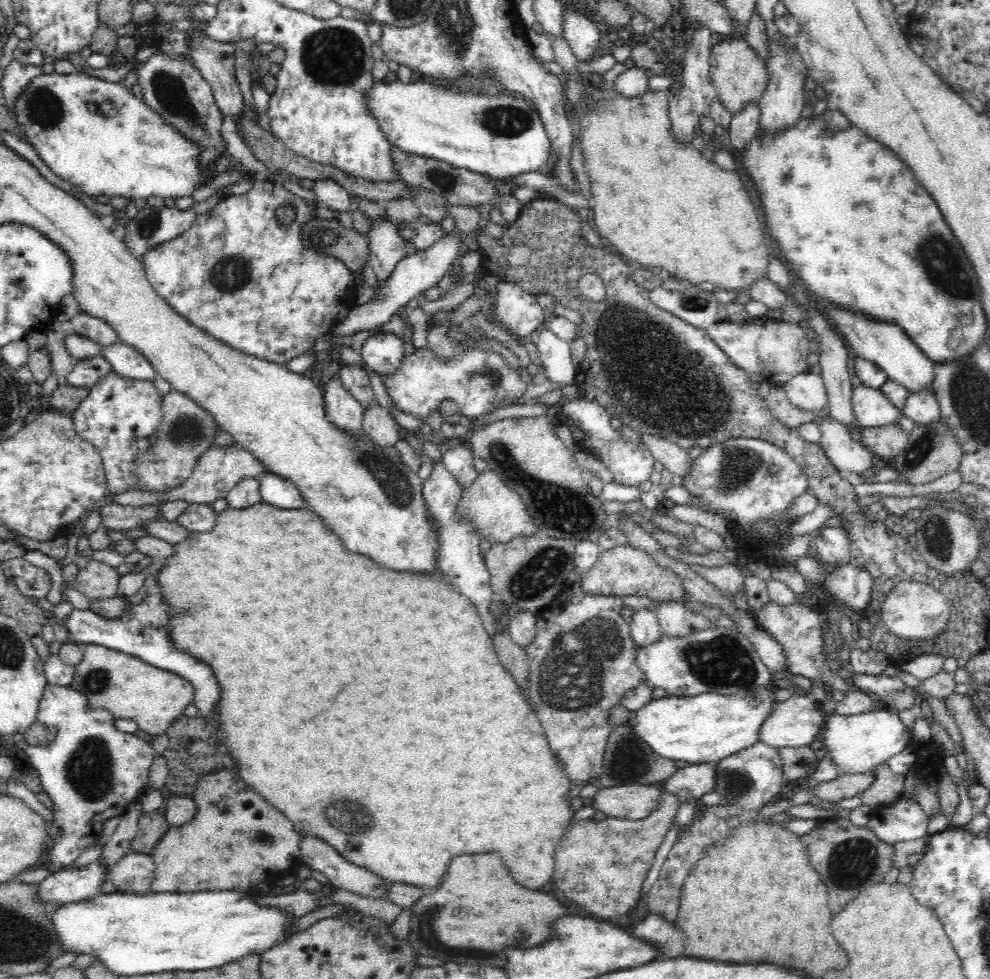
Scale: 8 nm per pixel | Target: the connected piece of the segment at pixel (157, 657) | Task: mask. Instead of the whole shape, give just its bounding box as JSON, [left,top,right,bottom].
[64,589,218,720]

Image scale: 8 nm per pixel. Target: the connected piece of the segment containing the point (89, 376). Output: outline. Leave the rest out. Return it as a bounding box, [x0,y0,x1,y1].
[66,354,112,388]

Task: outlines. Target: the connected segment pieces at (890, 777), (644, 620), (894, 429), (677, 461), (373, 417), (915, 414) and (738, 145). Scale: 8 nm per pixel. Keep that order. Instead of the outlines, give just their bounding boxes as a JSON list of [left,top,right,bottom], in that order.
[[861,763,905,809],[629,609,665,650],[859,424,907,463],[639,433,692,476],[363,404,400,448],[901,386,940,427],[726,104,759,152]]

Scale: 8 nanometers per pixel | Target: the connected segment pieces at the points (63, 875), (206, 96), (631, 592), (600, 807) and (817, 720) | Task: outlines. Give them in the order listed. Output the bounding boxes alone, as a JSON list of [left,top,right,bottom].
[[35,860,105,912],[135,52,226,169],[581,544,687,604],[591,785,660,820],[758,695,825,748]]

